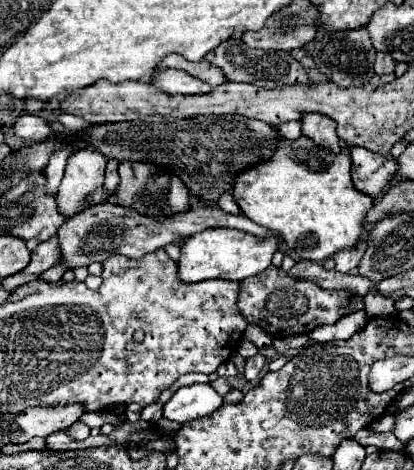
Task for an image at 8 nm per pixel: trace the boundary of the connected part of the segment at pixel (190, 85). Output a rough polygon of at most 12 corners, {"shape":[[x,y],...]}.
{"shape":[[165,70],[151,84],[167,94],[209,94],[209,84],[181,70]]}

